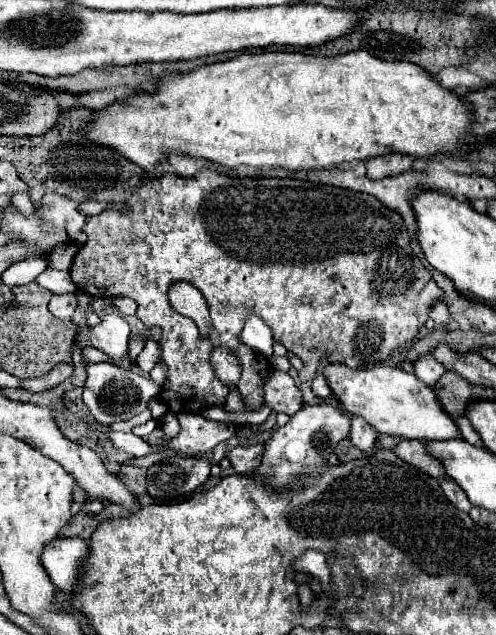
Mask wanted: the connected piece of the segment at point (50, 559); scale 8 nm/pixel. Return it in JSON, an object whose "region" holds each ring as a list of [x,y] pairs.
{"region":[[[58,538],[44,548],[42,566],[46,568],[54,586],[62,592],[76,592],[82,582],[82,568],[90,544],[82,538]]]}

